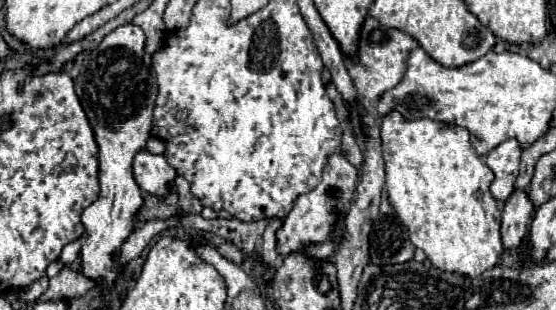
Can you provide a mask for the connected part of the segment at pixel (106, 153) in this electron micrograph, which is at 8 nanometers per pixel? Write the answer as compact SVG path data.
M121 25L85 55L79 77L75 79L75 93L87 113L99 147L101 183L99 199L91 203L81 215L87 231L87 241L81 247L81 273L93 279L101 289L113 289L121 273L117 253L133 233L135 215L143 207L143 197L139 185L133 179L131 163L149 139L155 99L159 91L151 67L151 55L145 53L143 45L145 35L139 25Z

